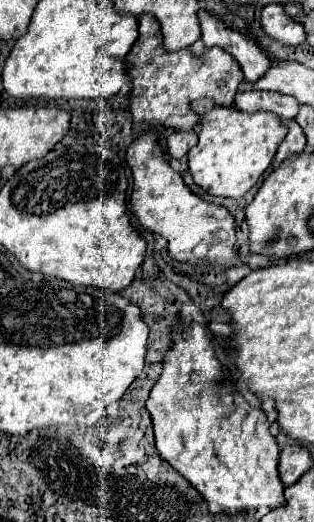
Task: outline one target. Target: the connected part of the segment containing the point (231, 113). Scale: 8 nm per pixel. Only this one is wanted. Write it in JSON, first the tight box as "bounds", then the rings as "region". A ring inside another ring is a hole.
{"bounds":[188,105,288,199],"region":[[[222,105],[202,109],[200,141],[188,151],[188,165],[194,183],[210,195],[240,199],[270,167],[276,155],[276,147],[284,141],[286,133],[288,127],[282,123],[282,119],[266,111],[250,115],[238,111],[236,107]]]}

